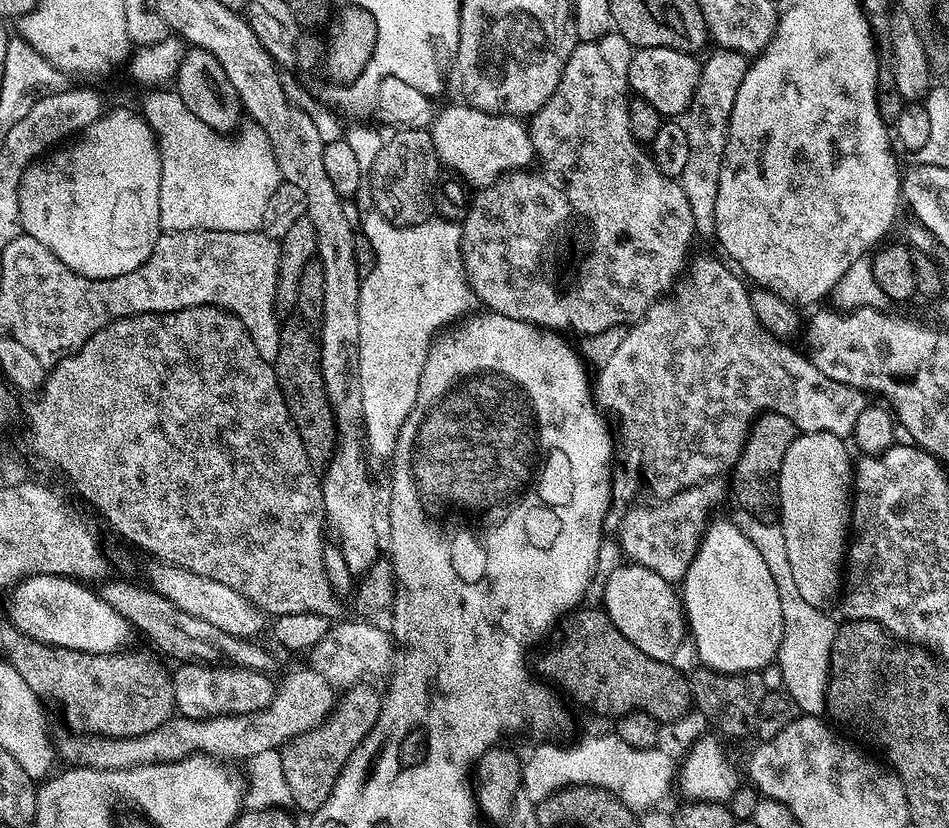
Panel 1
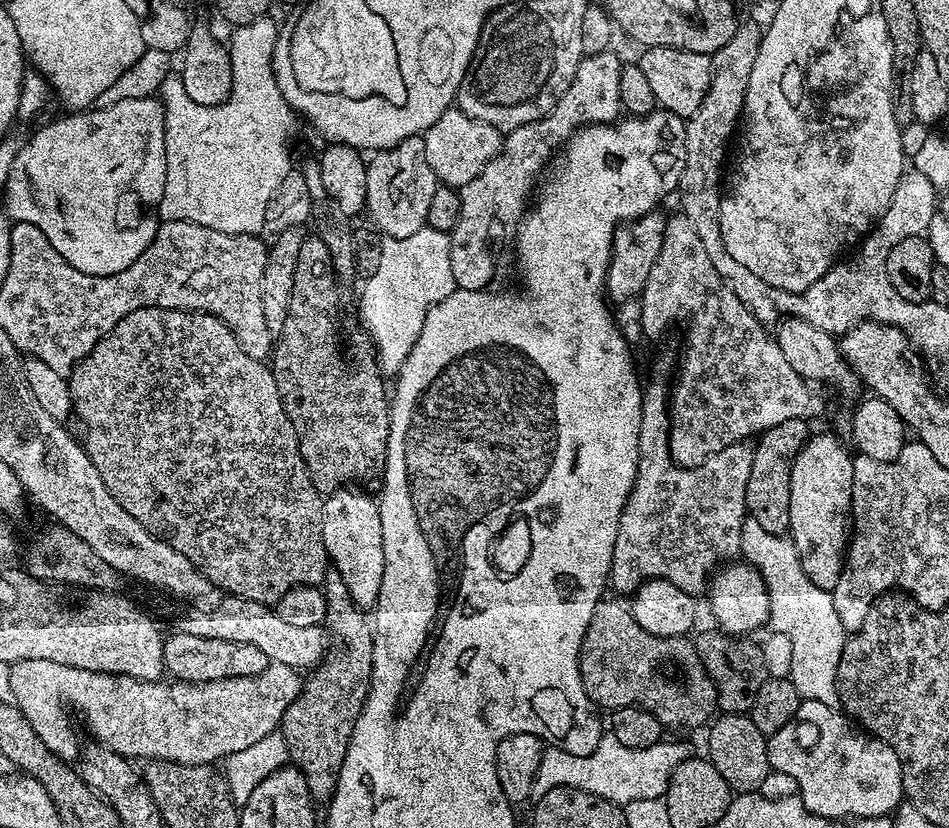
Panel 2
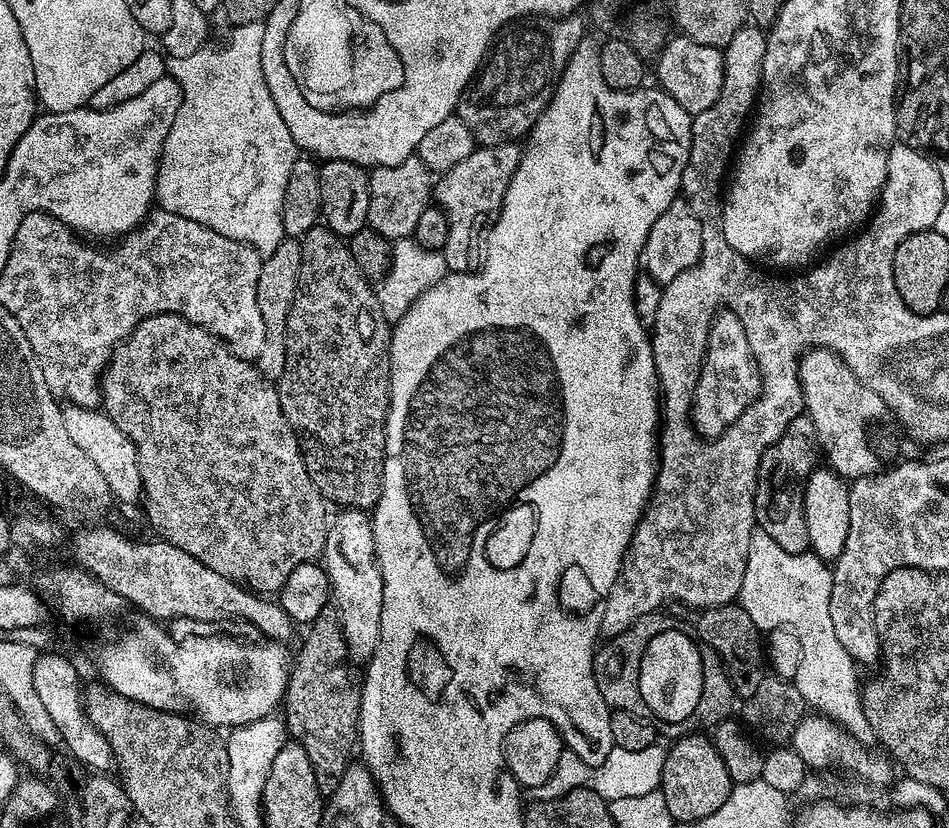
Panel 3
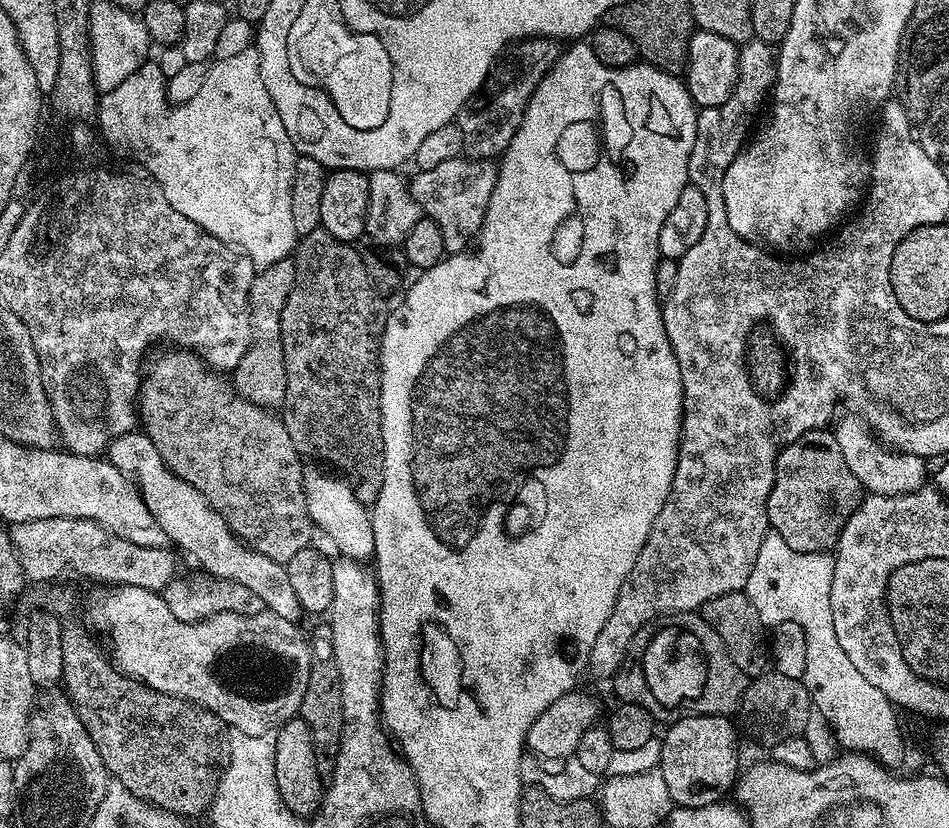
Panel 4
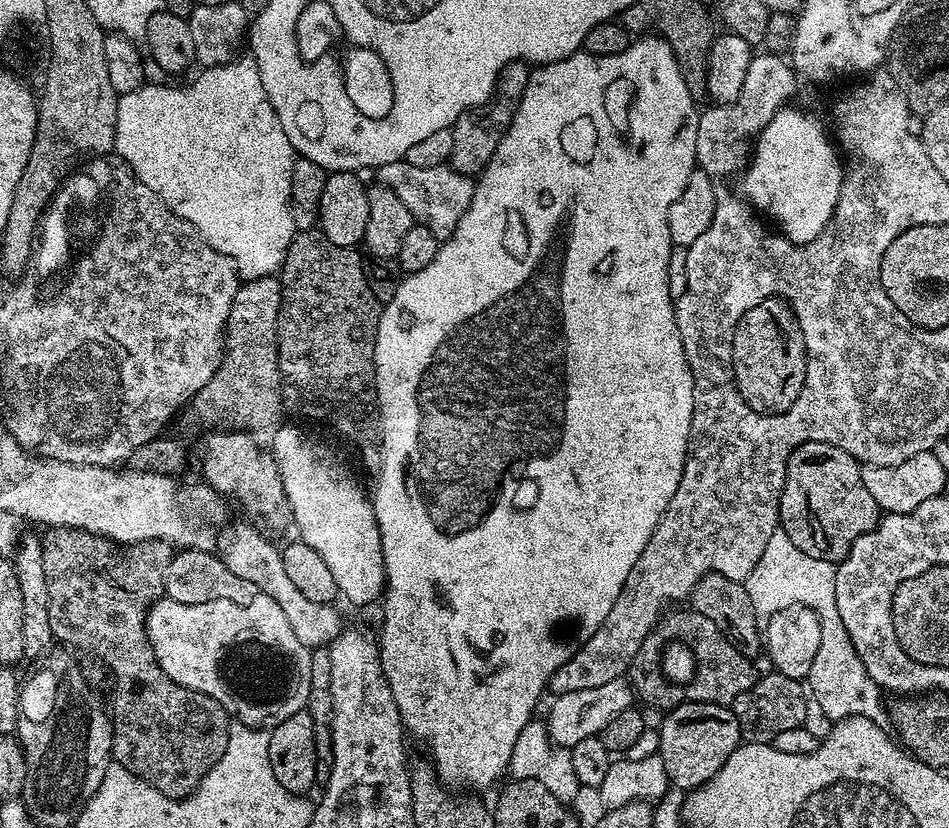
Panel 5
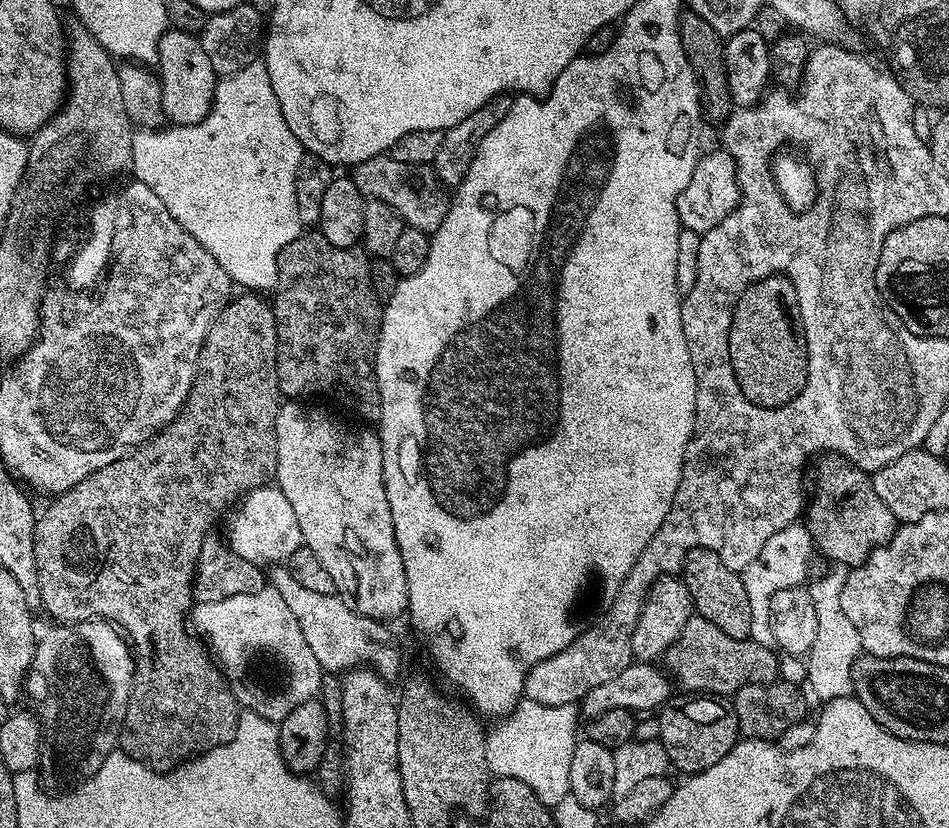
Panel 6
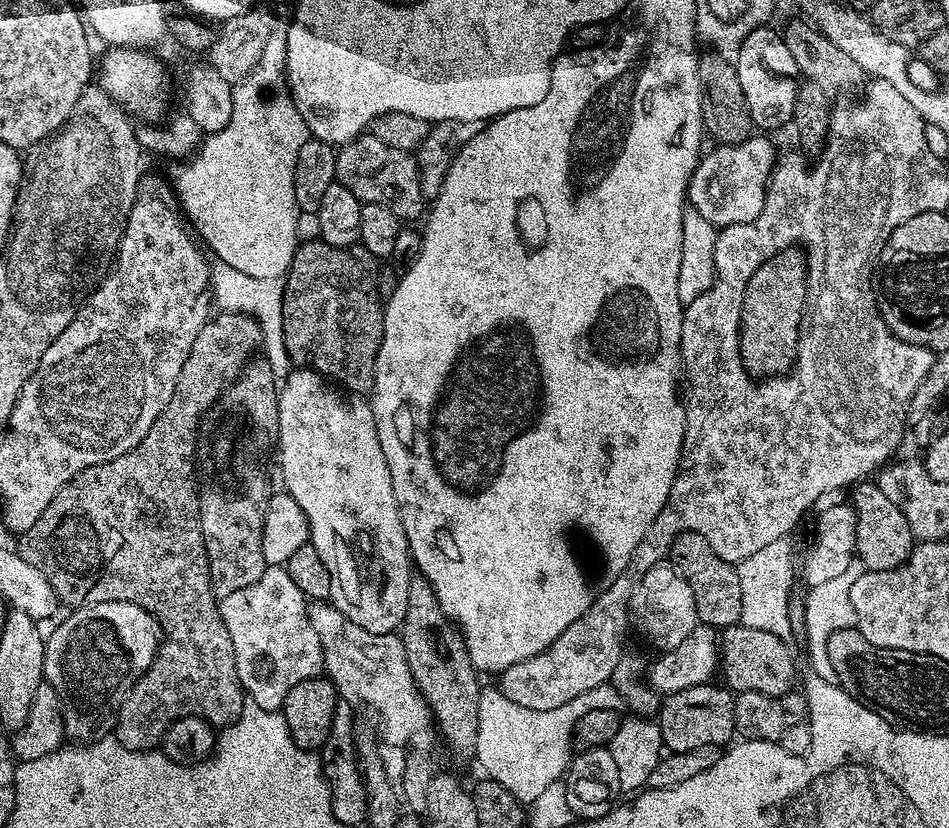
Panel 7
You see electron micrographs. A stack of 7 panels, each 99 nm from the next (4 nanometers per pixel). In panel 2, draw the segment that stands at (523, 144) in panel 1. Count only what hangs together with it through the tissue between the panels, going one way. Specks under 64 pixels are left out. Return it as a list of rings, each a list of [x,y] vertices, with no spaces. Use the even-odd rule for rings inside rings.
[[[453,106],[423,133],[424,157],[430,162],[430,170],[434,170],[437,181],[441,185],[461,189],[470,178],[476,178],[482,166],[500,154],[502,133],[494,126],[486,126],[486,122],[478,122],[470,118],[459,108]]]

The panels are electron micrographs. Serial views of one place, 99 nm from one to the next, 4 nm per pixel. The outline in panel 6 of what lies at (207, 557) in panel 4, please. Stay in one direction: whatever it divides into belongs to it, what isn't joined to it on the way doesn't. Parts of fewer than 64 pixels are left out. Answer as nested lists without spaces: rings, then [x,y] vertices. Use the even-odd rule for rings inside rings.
[[[276,566],[271,569],[271,587],[282,594],[286,606],[290,606],[290,614],[298,618],[298,626],[302,630],[302,638],[306,638],[306,646],[318,658],[321,669],[328,674],[343,674],[353,668],[370,667],[385,680],[391,680],[400,672],[402,658],[393,634],[383,621],[366,618],[350,606],[346,606],[340,597],[333,594],[318,594],[306,590],[288,572],[287,567]]]

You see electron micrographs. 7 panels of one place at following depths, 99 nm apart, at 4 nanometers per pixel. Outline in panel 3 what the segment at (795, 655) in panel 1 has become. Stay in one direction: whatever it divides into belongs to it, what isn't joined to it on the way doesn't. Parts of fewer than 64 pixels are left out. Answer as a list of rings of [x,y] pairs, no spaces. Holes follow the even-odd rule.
[[[759,530],[750,538],[746,578],[742,578],[738,597],[740,607],[750,614],[750,622],[758,629],[790,628],[796,632],[802,644],[802,662],[794,679],[798,694],[802,694],[809,709],[829,716],[855,740],[868,746],[874,735],[862,706],[862,680],[856,677],[856,661],[846,654],[846,646],[834,634],[834,621],[830,619],[831,589],[832,568],[819,556],[811,551],[790,554],[770,534]]]

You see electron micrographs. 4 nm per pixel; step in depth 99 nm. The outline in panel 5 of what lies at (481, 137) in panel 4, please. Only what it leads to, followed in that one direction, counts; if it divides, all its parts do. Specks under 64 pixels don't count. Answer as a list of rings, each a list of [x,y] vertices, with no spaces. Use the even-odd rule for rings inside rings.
[[[522,60],[510,62],[500,72],[498,87],[487,104],[479,104],[477,108],[466,109],[452,125],[454,148],[450,167],[473,178],[479,177],[484,167],[494,158],[494,150],[498,150],[498,142],[506,134],[514,114],[518,110],[518,102],[522,102],[522,94],[526,90],[526,82],[530,75],[529,65]]]

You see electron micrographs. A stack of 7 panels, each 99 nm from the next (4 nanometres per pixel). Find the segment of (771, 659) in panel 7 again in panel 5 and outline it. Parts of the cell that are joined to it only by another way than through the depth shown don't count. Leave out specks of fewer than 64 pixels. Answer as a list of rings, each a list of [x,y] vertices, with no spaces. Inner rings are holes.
[[[694,610],[688,612],[676,612],[668,621],[657,623],[649,636],[644,639],[638,654],[632,659],[630,669],[630,683],[634,689],[635,695],[640,696],[648,704],[653,704],[656,708],[671,710],[682,703],[689,704],[722,704],[731,705],[733,700],[738,698],[758,679],[758,671],[751,659],[744,656],[736,649],[728,639],[702,614]]]

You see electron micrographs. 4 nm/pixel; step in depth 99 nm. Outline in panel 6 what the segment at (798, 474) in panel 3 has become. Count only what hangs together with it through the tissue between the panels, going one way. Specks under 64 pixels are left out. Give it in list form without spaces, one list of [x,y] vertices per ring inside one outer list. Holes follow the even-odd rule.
[[[831,454],[825,455],[820,464],[820,473],[816,476],[816,493],[811,493],[810,499],[806,504],[806,523],[808,532],[812,535],[813,545],[818,546],[829,556],[836,560],[840,566],[859,566],[870,555],[875,548],[880,548],[883,544],[896,533],[898,522],[890,510],[886,510],[886,502],[874,494],[871,475],[860,471],[859,468],[841,460],[839,456]]]

